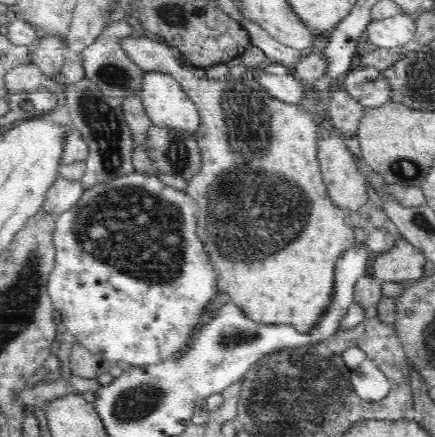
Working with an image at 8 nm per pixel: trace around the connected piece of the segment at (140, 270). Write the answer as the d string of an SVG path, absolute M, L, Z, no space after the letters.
M133 171L111 181L97 182L92 189L85 190L80 201L72 209L56 217L52 240L56 249L55 265L48 281L48 293L55 309L61 313L65 329L76 337L77 343L86 347L91 353L103 356L107 361L116 364L123 361L132 366L145 367L167 361L178 349L188 342L191 333L198 327L205 309L221 292L218 271L210 261L205 245L198 237L200 218L198 210L193 207L193 199L184 191L177 191L167 186L157 176Z

